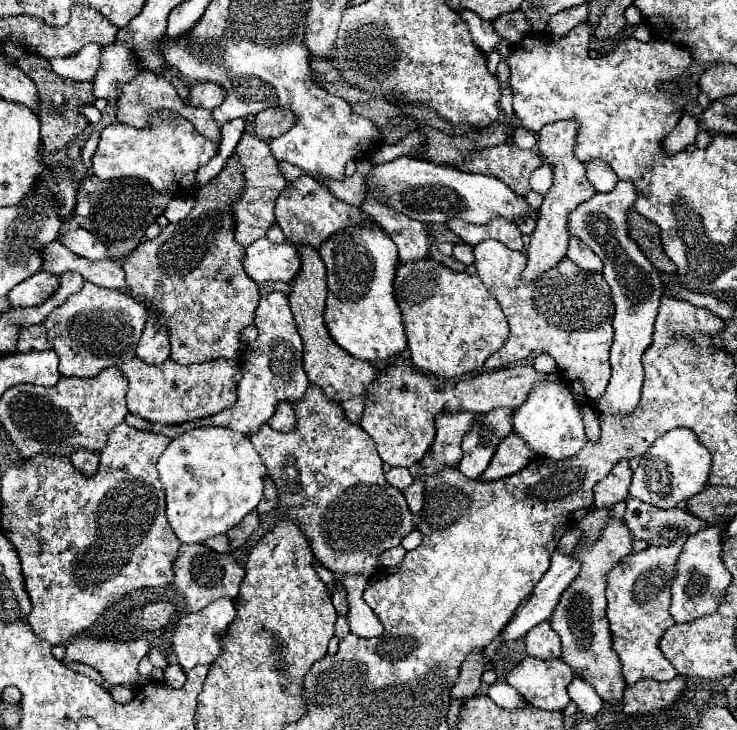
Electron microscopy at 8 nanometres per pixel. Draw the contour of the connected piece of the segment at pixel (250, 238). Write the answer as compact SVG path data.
M243 134L243 138L239 140L235 152L239 154L243 166L245 166L245 182L247 188L241 196L241 202L237 202L237 206L233 208L233 216L235 216L235 240L241 246L249 246L253 244L257 238L263 238L269 230L269 226L275 222L275 200L281 194L281 190L285 188L285 184L289 184L283 174L279 172L279 162L273 158L269 144L257 136L251 134Z

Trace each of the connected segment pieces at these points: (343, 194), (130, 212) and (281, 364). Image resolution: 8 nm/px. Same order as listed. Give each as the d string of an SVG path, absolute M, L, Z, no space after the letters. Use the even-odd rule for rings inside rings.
M367 158L359 160L359 168L353 176L345 178L343 182L329 182L329 190L333 192L333 196L337 196L339 200L347 202L347 204L357 204L361 206L365 196L361 196L363 192L363 184L365 184L365 172L369 172L369 168L373 168L373 164Z
M85 176L77 188L75 220L81 228L97 234L97 238L109 248L113 260L129 256L145 238L145 230L155 222L171 202L169 194L157 194L147 182L141 180L109 180L103 182L97 176Z
M271 292L265 298L261 298L259 308L255 310L255 320L253 324L259 330L259 336L255 342L251 342L245 352L243 352L243 364L245 364L245 372L243 378L237 384L237 404L233 408L227 408L225 412L219 412L215 416L203 418L203 420L193 420L193 422L185 422L179 426L163 426L163 424L151 424L135 414L127 414L125 422L137 430L145 430L145 432L157 432L157 434L165 434L167 438L177 438L193 428L203 428L203 426L225 426L231 430L237 430L241 434L255 434L261 424L265 424L273 412L275 412L275 404L277 402L297 402L303 398L307 386L309 386L309 378L303 370L303 344L301 344L301 336L295 328L295 320L293 314L289 310L289 300L283 292Z

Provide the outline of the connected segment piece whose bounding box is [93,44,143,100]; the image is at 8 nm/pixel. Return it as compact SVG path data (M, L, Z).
M109 44L103 46L101 68L93 80L95 98L115 98L117 86L133 80L143 68L137 68L133 54L125 48L125 44Z

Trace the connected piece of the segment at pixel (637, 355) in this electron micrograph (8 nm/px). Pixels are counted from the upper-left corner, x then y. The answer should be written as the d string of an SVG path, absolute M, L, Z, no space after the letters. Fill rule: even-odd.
M621 180L613 192L595 194L591 200L587 200L585 204L579 204L569 214L569 236L577 236L579 240L583 240L585 246L589 246L603 260L603 264L605 264L603 278L611 286L611 298L615 304L615 318L613 318L615 336L613 336L611 358L609 358L611 360L611 380L609 380L605 396L601 400L597 400L597 404L595 404L595 408L599 412L607 412L607 414L629 414L639 404L641 386L643 386L641 356L647 350L647 346L651 344L653 324L655 324L659 304L661 304L659 300L663 296L663 284L661 284L657 268L653 268L653 264L649 264L649 258L637 248L637 244L633 244L633 240L629 240L629 224L625 224L625 216L633 202L635 202L635 186L631 182Z

